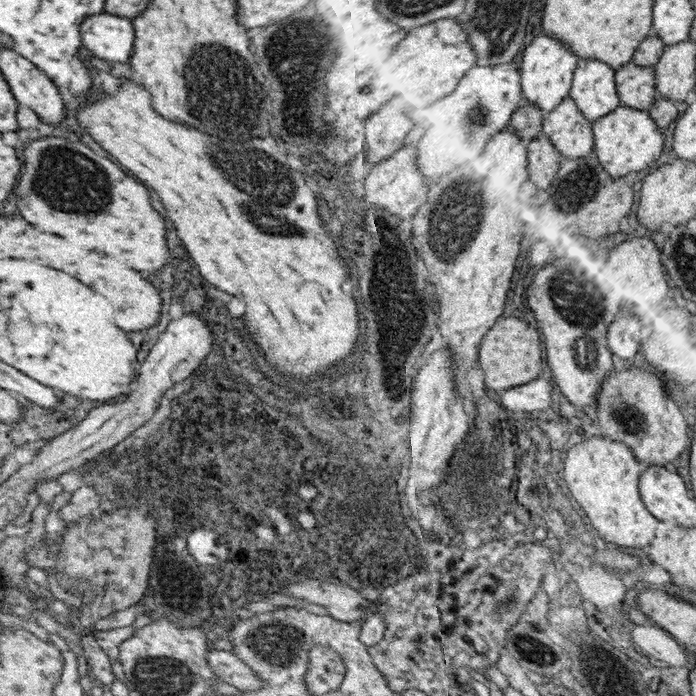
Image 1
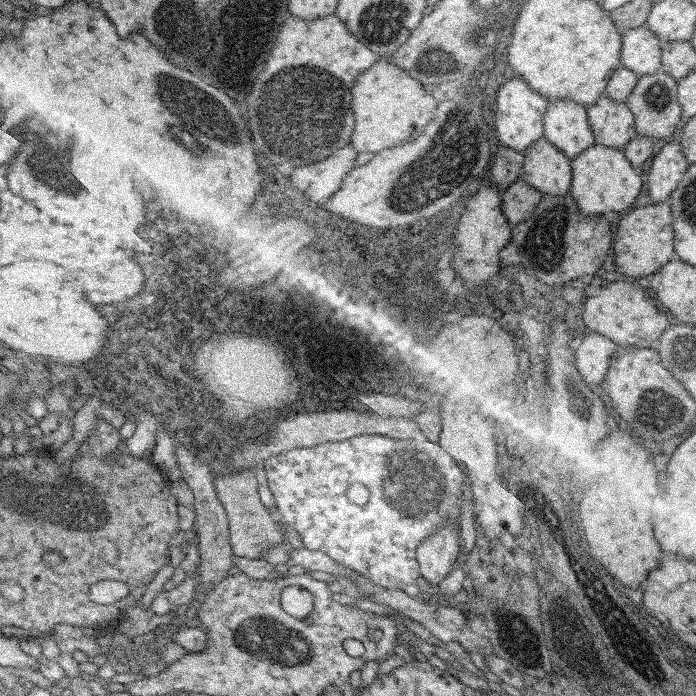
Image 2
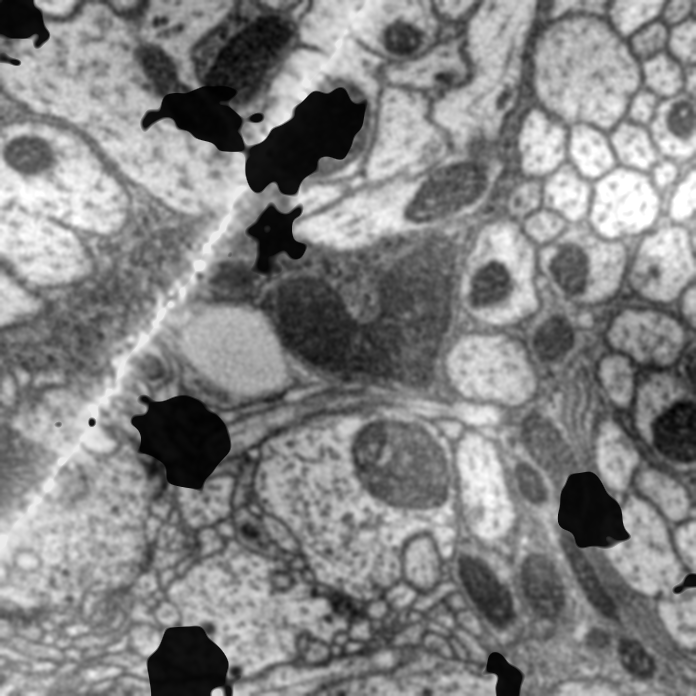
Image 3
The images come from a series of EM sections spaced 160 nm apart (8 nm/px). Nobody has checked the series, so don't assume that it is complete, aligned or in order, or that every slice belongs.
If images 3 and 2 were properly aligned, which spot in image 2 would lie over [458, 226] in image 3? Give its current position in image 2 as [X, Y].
[433, 218]

